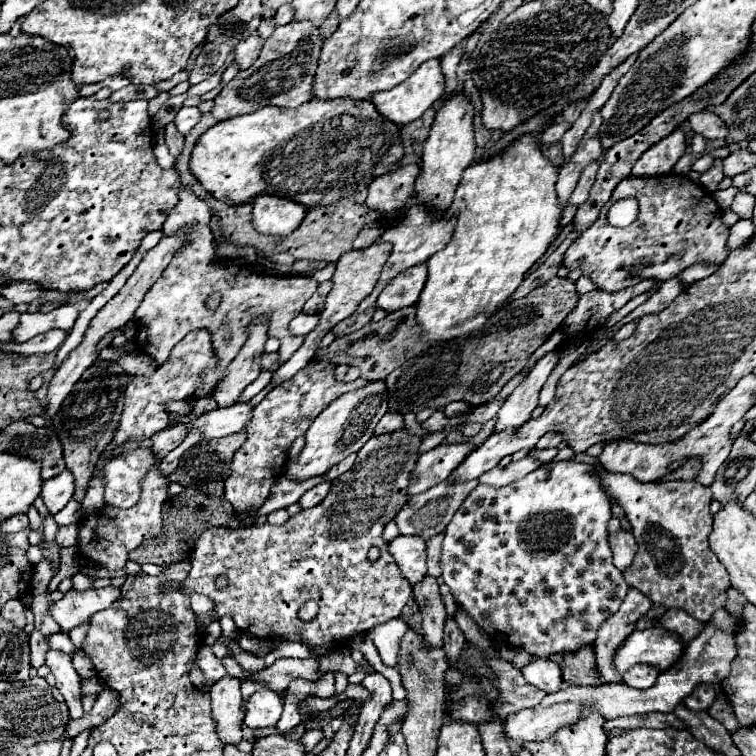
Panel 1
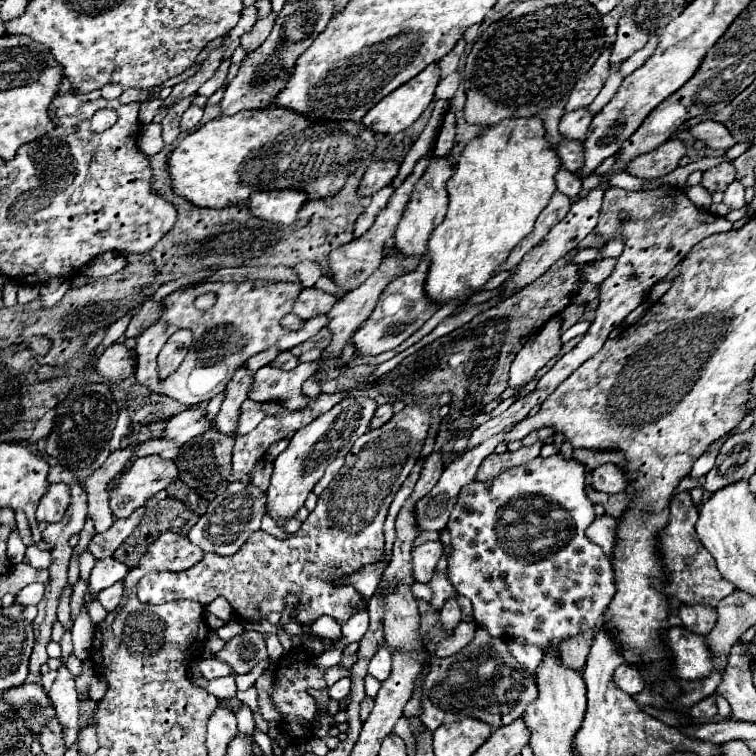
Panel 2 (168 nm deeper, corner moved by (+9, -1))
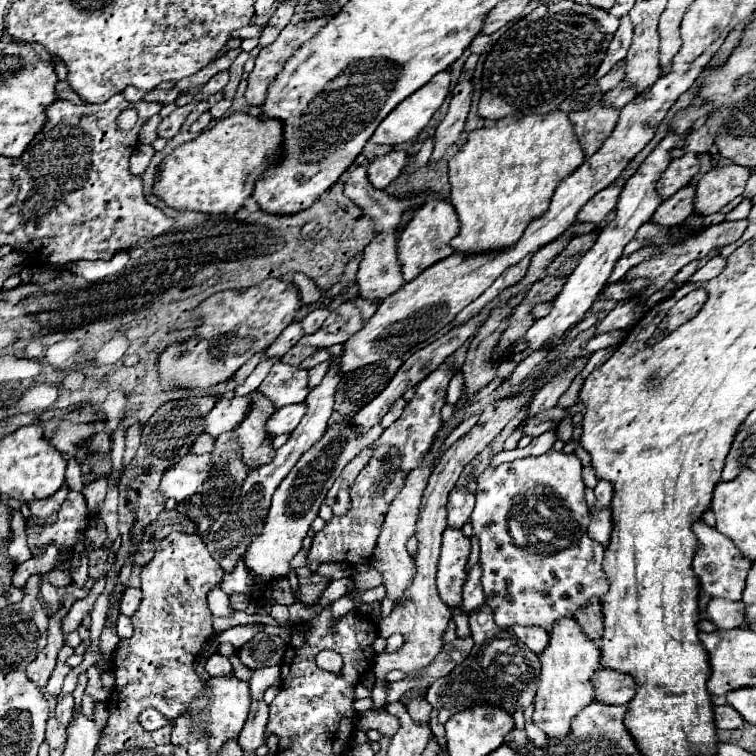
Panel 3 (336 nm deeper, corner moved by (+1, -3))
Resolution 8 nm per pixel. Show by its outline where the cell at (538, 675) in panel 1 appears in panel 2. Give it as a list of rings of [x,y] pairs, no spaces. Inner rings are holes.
[[[510,640],[510,642],[508,642],[508,648],[512,650],[514,658],[516,658],[530,674],[536,672],[538,662],[540,662],[542,656],[544,656],[544,652],[542,652],[538,646],[528,644],[528,642],[524,642],[524,640]]]

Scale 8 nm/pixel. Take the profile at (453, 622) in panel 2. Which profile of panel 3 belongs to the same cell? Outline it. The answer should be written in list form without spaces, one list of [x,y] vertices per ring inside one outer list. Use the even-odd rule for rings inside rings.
[[[474,566],[468,574],[468,580],[462,590],[462,610],[466,614],[470,614],[470,612],[478,610],[480,606],[484,606],[484,592],[482,592],[482,584],[480,584],[480,566]]]

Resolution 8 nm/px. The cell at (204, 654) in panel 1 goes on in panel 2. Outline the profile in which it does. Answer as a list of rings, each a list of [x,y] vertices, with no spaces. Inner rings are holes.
[[[208,658],[208,660],[200,660],[200,672],[206,680],[214,680],[214,678],[222,678],[222,676],[230,676],[234,674],[232,666],[218,660],[218,658]]]

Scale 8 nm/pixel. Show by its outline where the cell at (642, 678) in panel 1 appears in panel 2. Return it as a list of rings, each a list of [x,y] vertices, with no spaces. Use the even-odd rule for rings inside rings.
[[[620,664],[620,666],[614,670],[612,680],[614,680],[614,684],[616,684],[622,692],[626,692],[626,694],[630,694],[630,696],[634,696],[634,694],[638,694],[640,690],[646,688],[646,684],[644,684],[642,676],[638,674],[638,670],[632,668],[632,666],[628,666],[628,664]]]

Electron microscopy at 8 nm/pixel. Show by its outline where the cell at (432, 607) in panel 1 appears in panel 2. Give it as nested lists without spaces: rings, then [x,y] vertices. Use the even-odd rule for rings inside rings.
[[[446,570],[436,572],[436,576],[432,578],[432,582],[430,582],[428,586],[434,590],[434,598],[432,598],[430,606],[432,606],[436,612],[444,606],[444,602],[446,602],[448,598],[452,598],[452,596],[456,594],[456,590],[454,590],[454,586],[452,586],[452,582],[450,582]]]

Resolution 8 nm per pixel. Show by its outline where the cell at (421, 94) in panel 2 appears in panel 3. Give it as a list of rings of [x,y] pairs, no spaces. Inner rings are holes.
[[[444,70],[444,72],[438,72],[428,84],[424,84],[424,88],[418,88],[412,96],[408,96],[408,100],[404,100],[404,104],[398,104],[382,122],[380,126],[376,128],[376,132],[372,134],[372,142],[374,144],[400,144],[400,142],[408,142],[412,140],[428,122],[430,118],[434,116],[434,112],[442,106],[444,98],[448,96],[450,92],[450,72]]]

